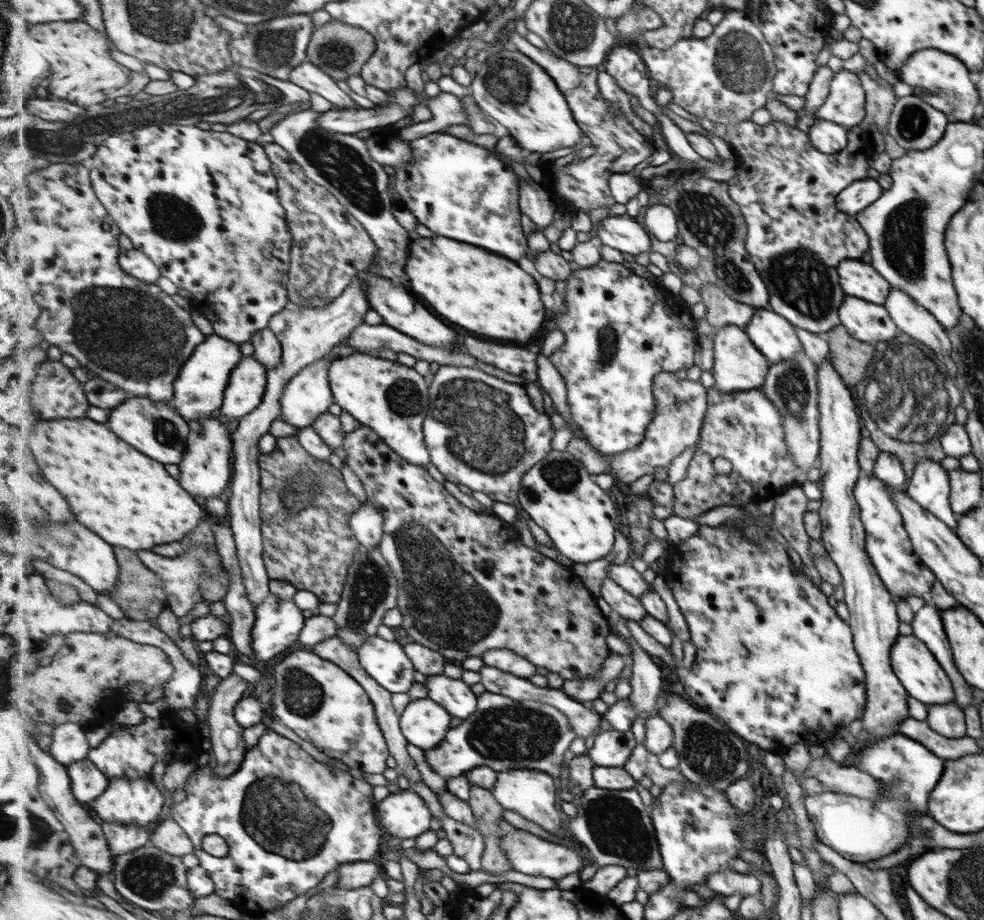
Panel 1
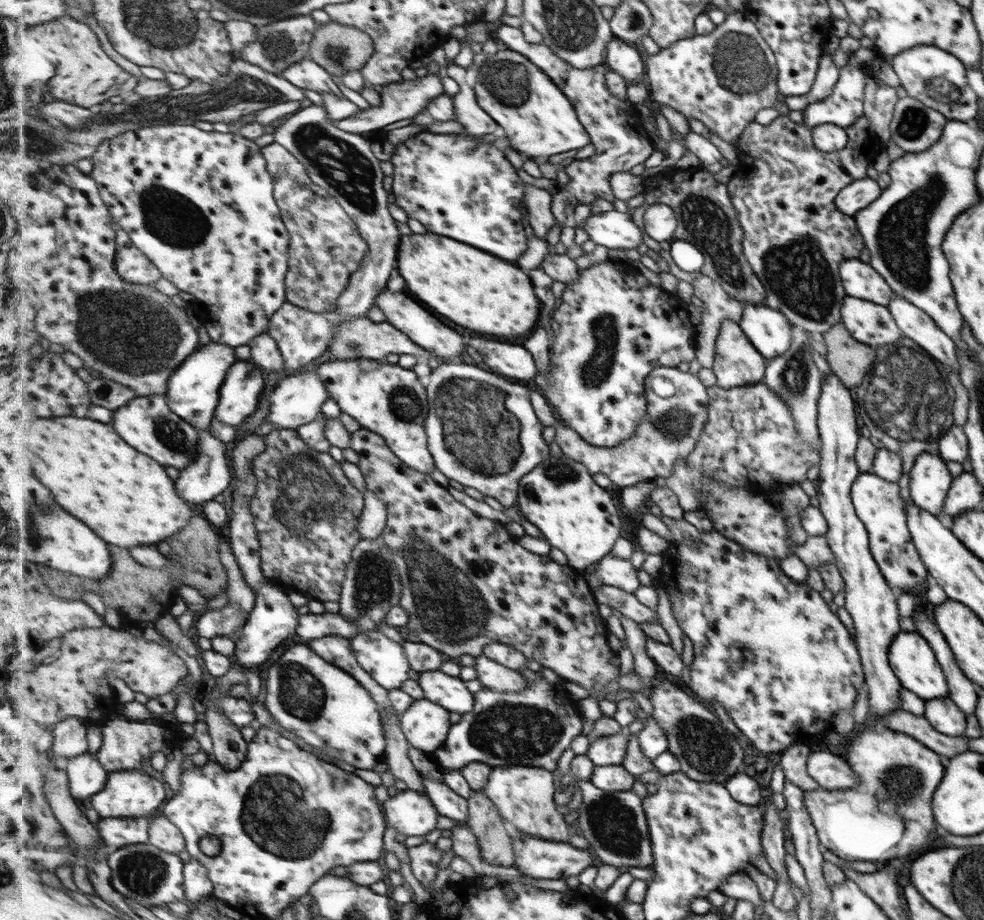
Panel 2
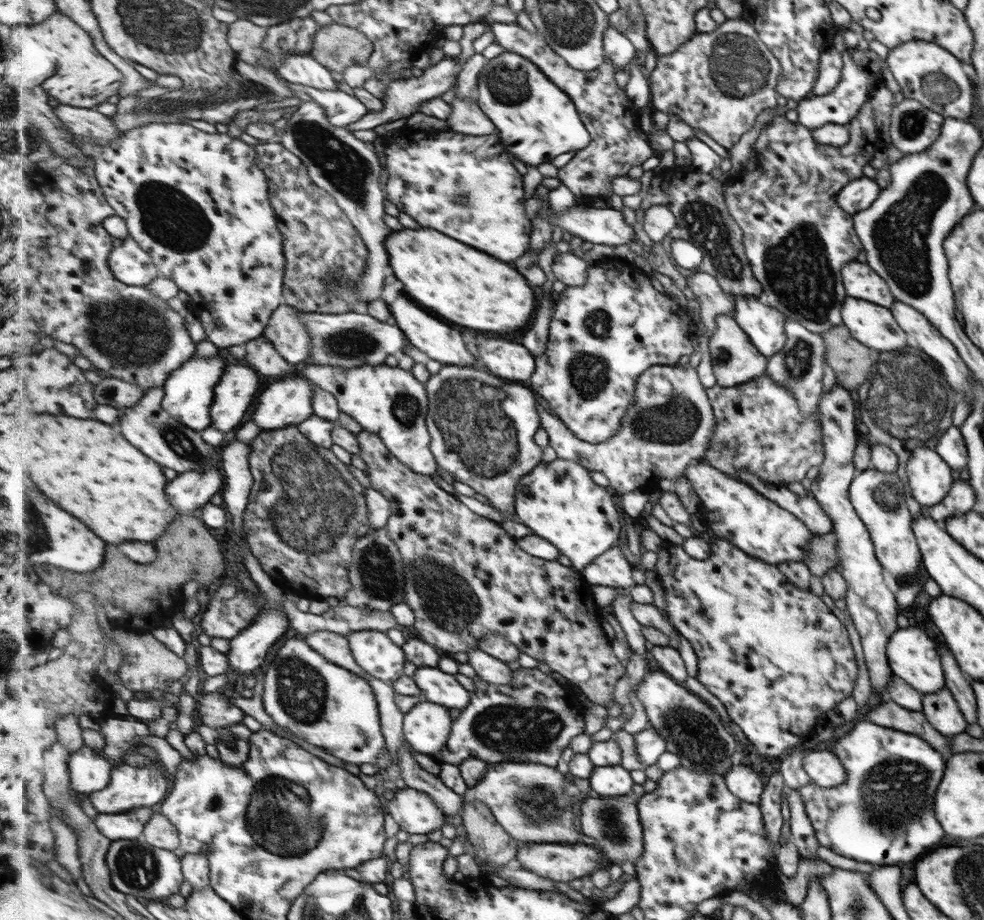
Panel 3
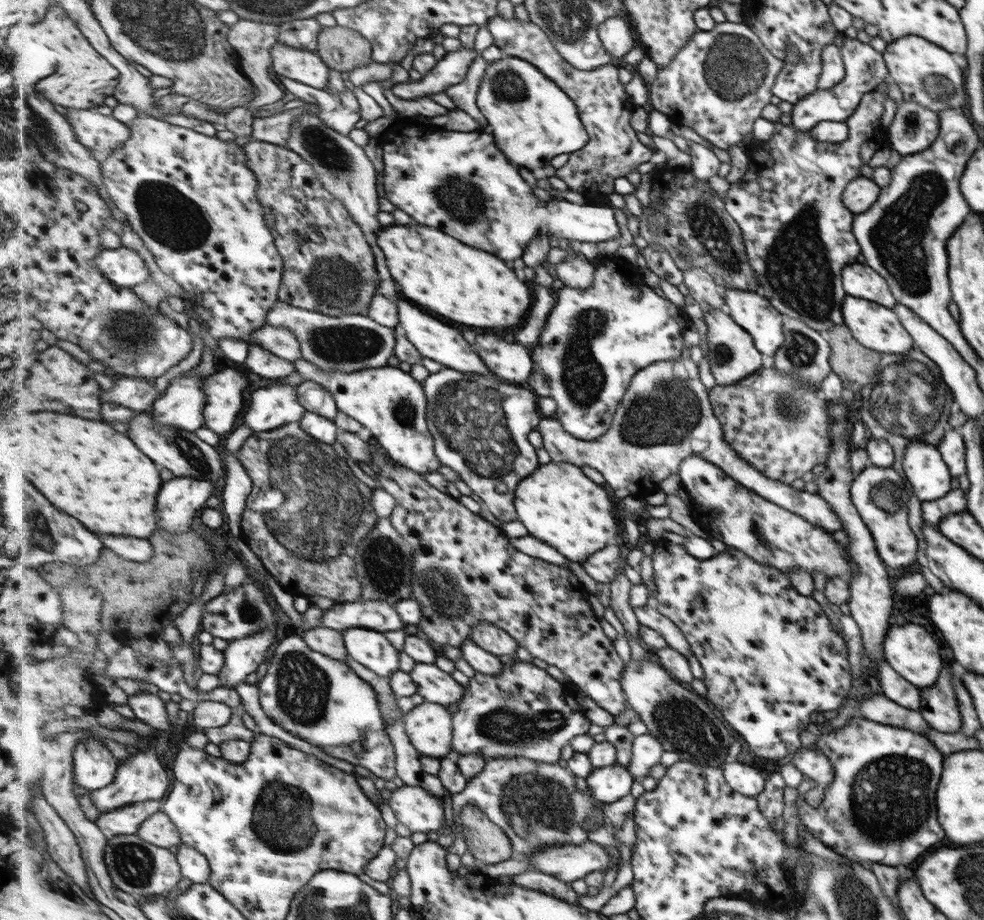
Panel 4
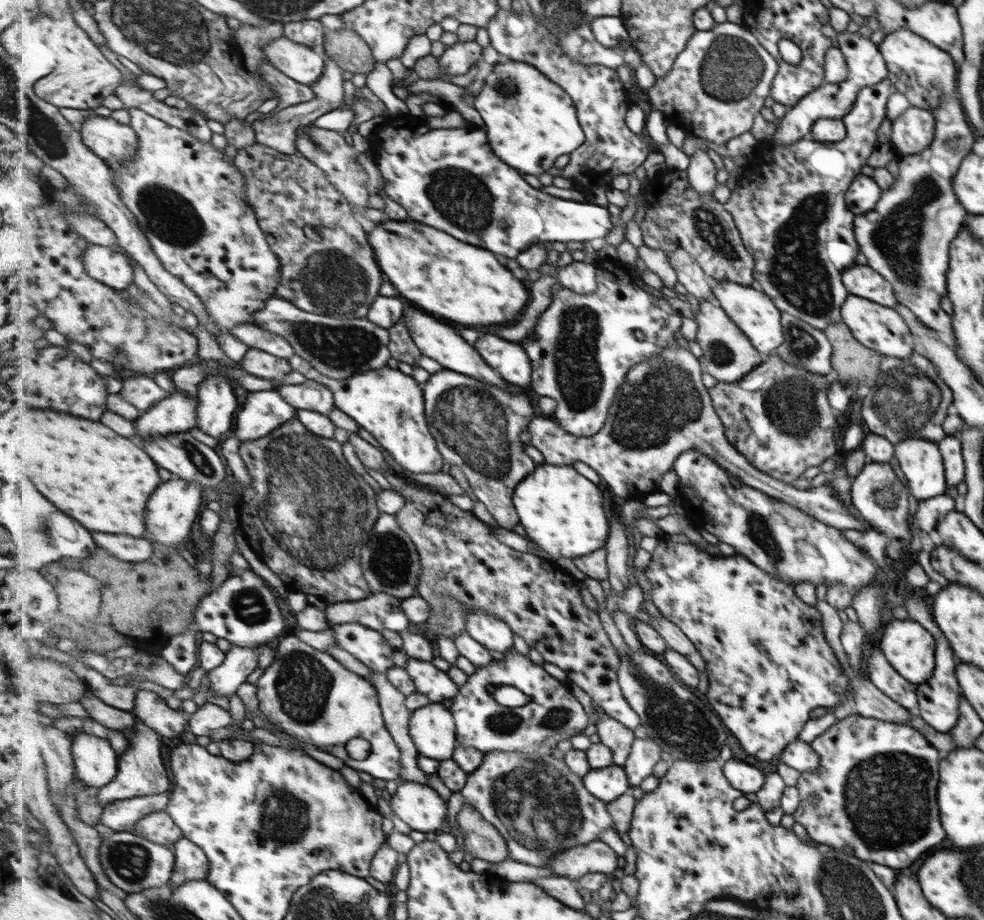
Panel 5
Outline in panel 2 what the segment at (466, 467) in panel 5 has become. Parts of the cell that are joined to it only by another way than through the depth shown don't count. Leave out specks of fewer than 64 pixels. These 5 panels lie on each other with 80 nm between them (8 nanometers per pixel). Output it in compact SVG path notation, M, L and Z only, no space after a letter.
M442 362L436 370L432 372L432 376L426 382L428 389L428 397L430 402L430 416L425 421L425 428L428 433L429 450L432 452L433 458L436 461L436 468L447 478L459 482L463 486L470 486L477 489L483 495L495 498L499 503L503 504L505 508L509 506L517 506L520 480L529 474L536 466L543 463L550 457L551 450L549 450L549 443L545 442L543 438L543 430L545 430L544 422L537 416L536 409L532 403L532 396L530 393L531 384L523 386L517 384L517 379L509 380L509 376L497 376L491 374L483 368L471 366L471 364L453 364L453 362Z

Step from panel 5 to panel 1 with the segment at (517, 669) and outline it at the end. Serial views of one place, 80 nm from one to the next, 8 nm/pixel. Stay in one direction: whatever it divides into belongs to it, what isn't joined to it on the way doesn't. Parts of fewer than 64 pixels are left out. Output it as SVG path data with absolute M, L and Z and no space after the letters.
M487 690L478 698L477 712L453 727L439 747L426 751L426 761L433 770L447 782L483 765L493 767L497 772L513 768L541 769L557 780L561 778L565 752L578 737L565 714L549 703L512 702Z

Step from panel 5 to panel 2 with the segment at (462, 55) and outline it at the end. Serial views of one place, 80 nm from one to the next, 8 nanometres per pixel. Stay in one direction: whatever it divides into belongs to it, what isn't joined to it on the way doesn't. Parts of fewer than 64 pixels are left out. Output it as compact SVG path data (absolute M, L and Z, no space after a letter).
M443 70L438 71L438 73L429 73L424 77L415 78L414 81L402 81L401 83L394 83L386 85L379 89L382 96L382 106L370 106L368 109L363 110L363 112L357 112L353 118L347 118L347 120L339 120L339 122L333 121L332 124L335 127L353 134L363 134L371 132L380 132L385 126L393 124L394 122L399 122L400 120L407 120L416 117L419 113L423 113L428 108L428 105L432 103L434 99L439 96L445 95L445 88L443 88L443 82L441 82L441 77L443 77Z

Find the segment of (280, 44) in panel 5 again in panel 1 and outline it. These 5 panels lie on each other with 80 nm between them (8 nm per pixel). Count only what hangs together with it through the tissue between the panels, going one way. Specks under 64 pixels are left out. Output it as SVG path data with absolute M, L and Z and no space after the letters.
M310 60L303 62L291 71L289 80L308 92L317 93L335 107L355 109L359 104L345 94L332 76Z

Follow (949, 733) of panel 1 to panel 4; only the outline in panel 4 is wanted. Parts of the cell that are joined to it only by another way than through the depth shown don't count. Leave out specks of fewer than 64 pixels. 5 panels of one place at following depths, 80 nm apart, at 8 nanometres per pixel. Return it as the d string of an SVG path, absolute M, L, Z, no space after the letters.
M942 660L941 675L936 684L921 688L919 714L932 728L943 733L960 730L960 715L954 690L950 681L949 660Z

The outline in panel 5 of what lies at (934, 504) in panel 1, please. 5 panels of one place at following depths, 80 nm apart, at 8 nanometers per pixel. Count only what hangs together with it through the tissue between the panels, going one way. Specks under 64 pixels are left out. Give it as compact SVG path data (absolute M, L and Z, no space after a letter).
M908 437L894 446L894 456L913 498L922 501L945 494L947 481L937 442Z

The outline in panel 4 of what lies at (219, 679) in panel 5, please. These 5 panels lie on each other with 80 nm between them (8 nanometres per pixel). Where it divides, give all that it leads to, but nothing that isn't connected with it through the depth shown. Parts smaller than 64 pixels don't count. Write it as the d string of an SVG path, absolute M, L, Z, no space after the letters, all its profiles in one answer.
M277 628L259 632L249 638L228 642L224 650L226 661L221 672L217 674L219 686L231 688L239 682L245 682L249 674L257 672L257 668L266 661L265 656L277 638Z

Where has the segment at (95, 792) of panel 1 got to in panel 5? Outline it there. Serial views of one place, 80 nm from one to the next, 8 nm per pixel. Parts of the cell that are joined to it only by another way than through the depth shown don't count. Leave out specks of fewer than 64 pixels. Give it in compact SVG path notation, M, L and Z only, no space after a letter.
M83 732L74 737L72 753L76 764L76 777L86 786L98 789L107 787L120 771L120 755L111 748L108 739Z

